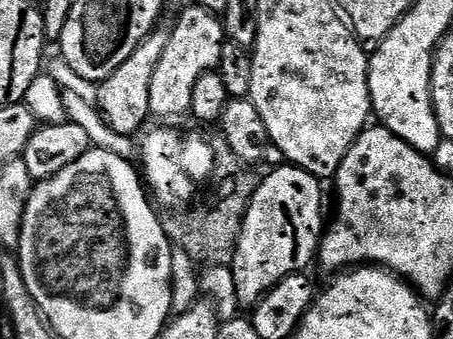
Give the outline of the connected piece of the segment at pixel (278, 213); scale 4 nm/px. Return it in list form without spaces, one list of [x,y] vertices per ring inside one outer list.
[[[290,163],[280,164],[280,169],[275,169],[271,174],[268,175],[264,181],[260,180],[258,182],[257,188],[254,195],[251,197],[251,206],[247,209],[247,214],[243,220],[243,230],[239,236],[239,242],[235,248],[235,258],[232,259],[230,263],[230,271],[235,280],[235,286],[237,287],[237,299],[239,300],[240,306],[243,307],[254,307],[258,305],[261,298],[272,289],[277,283],[281,283],[281,279],[285,279],[289,275],[294,273],[302,273],[308,267],[307,264],[314,262],[316,260],[319,251],[319,242],[325,232],[325,220],[323,221],[323,189],[321,186],[320,178],[309,175],[304,169],[297,169],[294,165]]]

